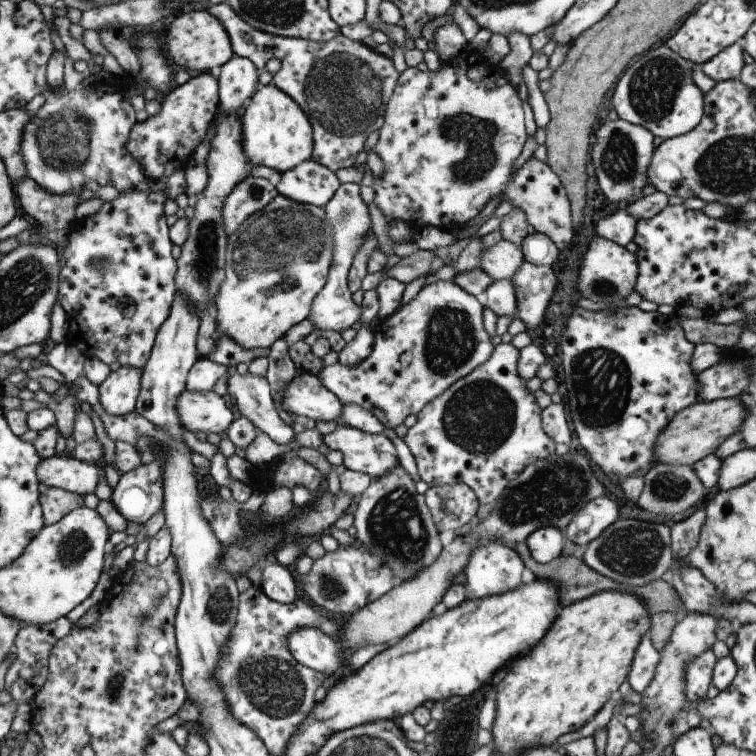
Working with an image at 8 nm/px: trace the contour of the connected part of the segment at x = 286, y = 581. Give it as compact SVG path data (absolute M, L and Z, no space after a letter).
M267 563L263 566L259 586L263 594L274 602L291 603L298 598L293 576L279 564Z

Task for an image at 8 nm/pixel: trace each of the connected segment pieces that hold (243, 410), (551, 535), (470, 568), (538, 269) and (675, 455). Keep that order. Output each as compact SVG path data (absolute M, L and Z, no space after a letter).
M231 374L227 378L226 397L235 404L241 416L245 416L271 442L289 444L295 437L291 425L278 416L266 378L245 374Z
M547 526L536 529L524 542L531 558L539 564L555 560L562 552L559 528Z
M492 542L477 546L463 568L465 598L501 594L521 584L524 566L519 554L507 545Z
M523 261L510 282L515 288L517 309L515 316L525 329L533 330L542 323L556 284L555 274L547 265L533 265Z
M738 397L716 399L712 402L697 401L677 414L665 424L661 430L661 438L657 438L657 446L653 448L655 463L672 466L692 466L705 456L714 454L715 450L729 438L743 422L745 406Z

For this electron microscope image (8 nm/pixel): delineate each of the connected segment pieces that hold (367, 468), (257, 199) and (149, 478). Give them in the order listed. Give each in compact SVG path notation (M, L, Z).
M348 425L336 426L333 432L323 436L323 443L329 450L335 450L341 454L342 466L345 469L367 474L371 479L381 478L383 474L389 474L389 470L397 470L399 466L394 446L383 433L365 433Z
M245 176L231 188L221 210L225 235L236 233L245 218L257 213L278 195L275 188L265 178Z
M157 462L139 464L123 473L110 502L127 524L144 524L162 508L162 477Z

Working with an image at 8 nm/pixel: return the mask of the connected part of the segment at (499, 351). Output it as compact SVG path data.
M497 344L493 354L477 366L473 372L451 384L445 392L437 398L427 402L416 415L417 422L407 428L403 442L415 459L419 480L428 487L434 485L449 485L463 483L475 492L478 501L478 510L475 520L485 520L497 502L497 496L504 490L507 482L513 480L525 470L525 466L535 461L543 460L554 453L554 443L541 429L539 406L533 393L526 388L516 371L519 350L509 344Z

